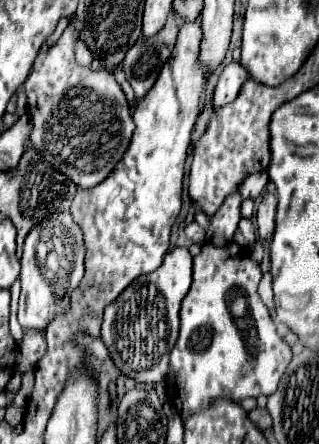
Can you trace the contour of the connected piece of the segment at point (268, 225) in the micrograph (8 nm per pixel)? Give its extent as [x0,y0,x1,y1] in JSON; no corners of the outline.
[256,192,276,238]

